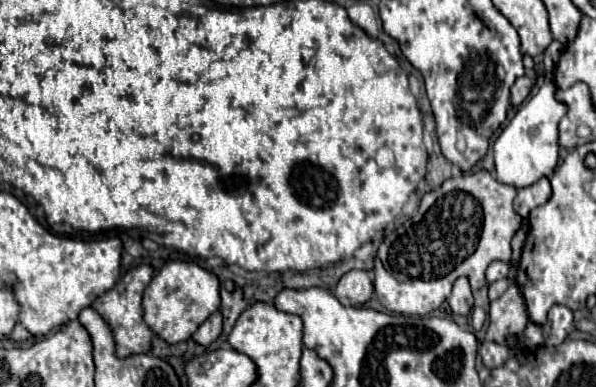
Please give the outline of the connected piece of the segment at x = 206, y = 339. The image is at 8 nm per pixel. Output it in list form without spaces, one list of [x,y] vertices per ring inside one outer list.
[[[213,312],[199,328],[197,332],[193,334],[193,340],[203,344],[203,346],[209,346],[219,334],[221,334],[221,328],[223,328],[223,318],[221,318],[221,312]]]

